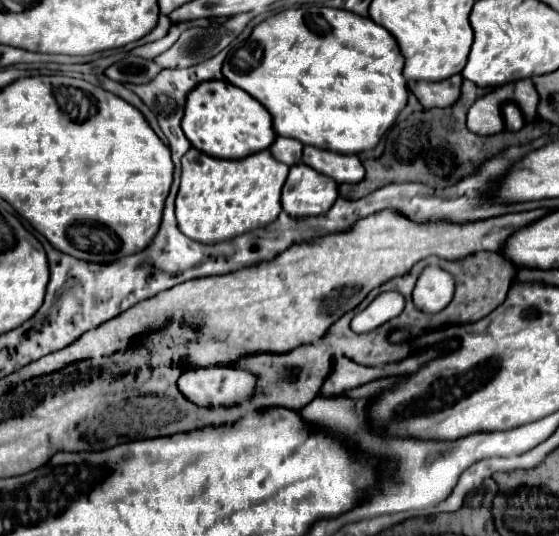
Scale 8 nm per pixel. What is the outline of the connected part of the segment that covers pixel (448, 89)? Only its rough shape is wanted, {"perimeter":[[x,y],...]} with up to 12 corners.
{"perimeter":[[462,75],[438,83],[408,81],[424,109],[458,101]]}

